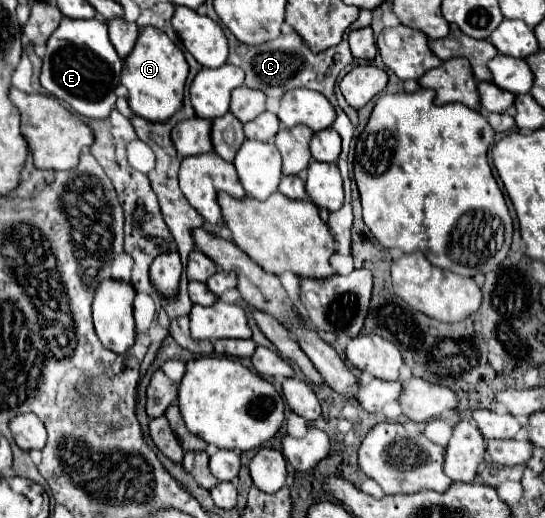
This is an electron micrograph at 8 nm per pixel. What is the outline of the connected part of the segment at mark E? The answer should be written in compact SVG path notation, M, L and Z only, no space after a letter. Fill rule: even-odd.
M62 17L58 29L46 43L40 83L56 99L68 103L78 115L104 119L116 103L116 87L120 85L122 59L108 39L108 27L102 19L70 19Z

